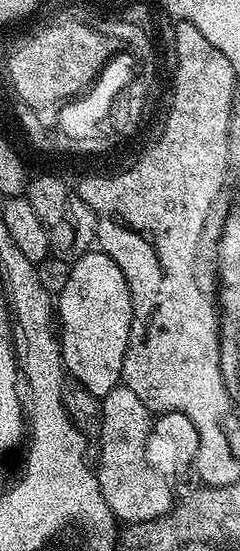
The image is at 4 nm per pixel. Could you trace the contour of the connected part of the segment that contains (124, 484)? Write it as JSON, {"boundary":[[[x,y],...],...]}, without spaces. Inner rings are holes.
{"boundary":[[[119,384],[106,397],[101,399],[102,406],[102,447],[98,450],[96,473],[100,492],[114,513],[115,519],[122,524],[151,522],[170,513],[176,502],[176,495],[168,485],[167,479],[153,470],[145,455],[152,425],[152,412],[132,392],[132,388]]]}

